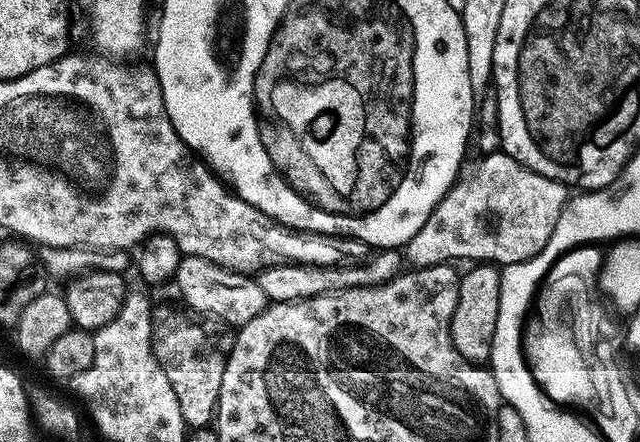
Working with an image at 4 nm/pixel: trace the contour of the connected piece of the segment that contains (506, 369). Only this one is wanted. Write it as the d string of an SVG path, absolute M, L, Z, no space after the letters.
M528 261L513 263L502 270L501 311L497 315L497 331L493 335L493 351L489 368L493 374L494 388L503 395L502 400L514 408L525 405L527 401L535 401L541 396L543 389L535 389L531 385L531 377L527 377L527 369L523 369L523 361L519 361L519 317L523 317L523 305L527 305L527 297L531 297L531 285L535 285L535 275Z

